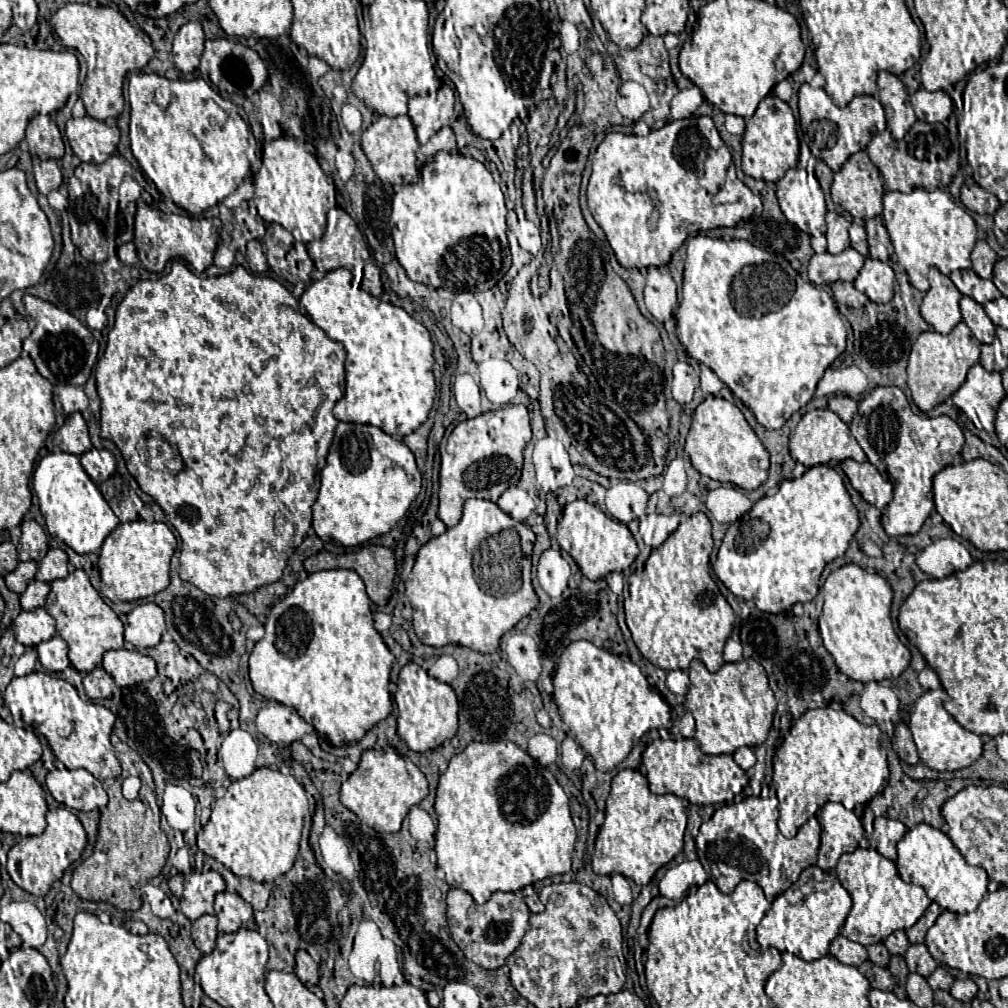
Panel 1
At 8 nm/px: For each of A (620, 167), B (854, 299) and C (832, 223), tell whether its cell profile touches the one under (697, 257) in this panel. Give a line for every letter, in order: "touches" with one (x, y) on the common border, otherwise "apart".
A: touches (695, 235)
B: touches (835, 303)
C: apart

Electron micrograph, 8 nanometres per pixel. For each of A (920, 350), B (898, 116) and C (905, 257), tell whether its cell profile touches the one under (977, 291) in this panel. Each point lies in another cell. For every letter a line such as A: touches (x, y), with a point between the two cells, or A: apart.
A: apart
B: apart
C: touches (960, 269)

